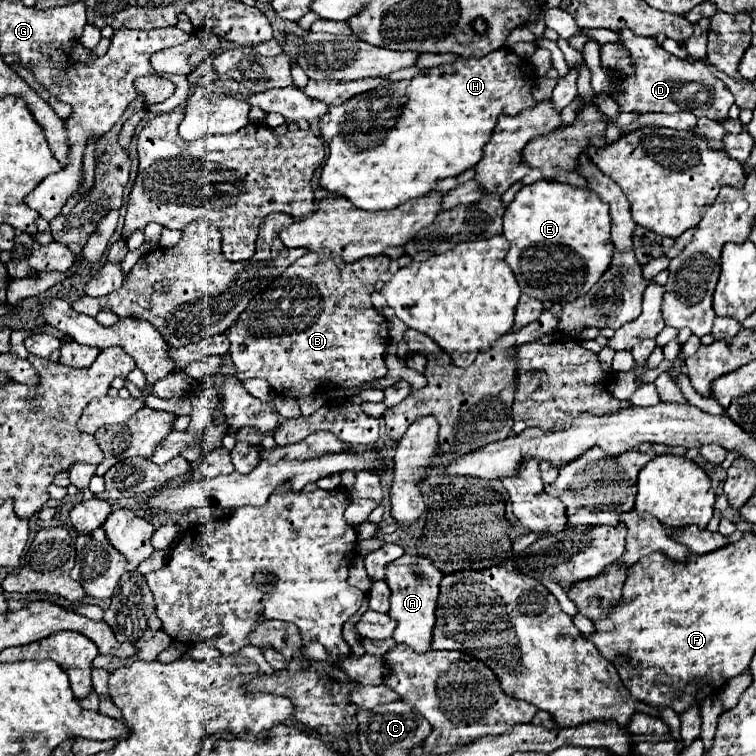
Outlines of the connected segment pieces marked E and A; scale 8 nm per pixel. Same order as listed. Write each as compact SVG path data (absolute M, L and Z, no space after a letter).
M538 180L534 184L522 186L516 198L506 206L502 216L504 236L510 242L506 262L516 274L516 280L524 294L538 298L542 302L570 302L586 294L592 284L606 272L612 258L612 240L610 240L610 216L608 204L598 198L596 192L588 188L568 186L556 180Z
M408 556L394 560L386 568L386 584L392 590L392 606L388 616L396 620L396 632L392 638L396 642L408 644L418 654L432 650L432 632L436 624L436 598L440 592L442 572L424 556Z

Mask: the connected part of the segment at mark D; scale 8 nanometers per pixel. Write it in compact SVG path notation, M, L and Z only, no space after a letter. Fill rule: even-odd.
M630 30L620 32L620 42L630 50L636 72L624 80L622 96L618 100L620 112L682 112L688 110L696 116L708 116L710 120L724 120L730 106L734 104L734 94L726 90L724 82L716 82L712 66L706 60L686 62L668 54L654 38L642 38Z

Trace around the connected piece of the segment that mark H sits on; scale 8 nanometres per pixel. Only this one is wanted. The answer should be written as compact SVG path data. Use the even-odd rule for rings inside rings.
M496 50L496 52L492 52L488 56L482 56L482 58L458 58L452 64L430 68L424 74L412 78L412 80L394 82L394 86L390 86L390 88L376 88L376 90L358 94L352 100L340 104L340 106L332 106L328 110L328 114L320 120L322 136L324 136L324 140L328 140L328 148L330 148L330 156L328 156L328 160L326 160L324 168L322 168L322 174L320 174L320 186L326 192L340 194L340 196L348 198L356 208L362 208L362 210L392 210L392 208L396 208L396 206L400 206L400 204L404 204L404 202L408 202L412 198L420 198L420 196L430 194L440 180L448 178L448 176L458 176L464 170L476 166L480 162L484 144L492 136L492 128L496 126L498 116L500 114L516 116L520 110L532 108L534 104L536 102L532 98L532 82L530 82L530 78L522 70L522 58L518 58L512 50Z

